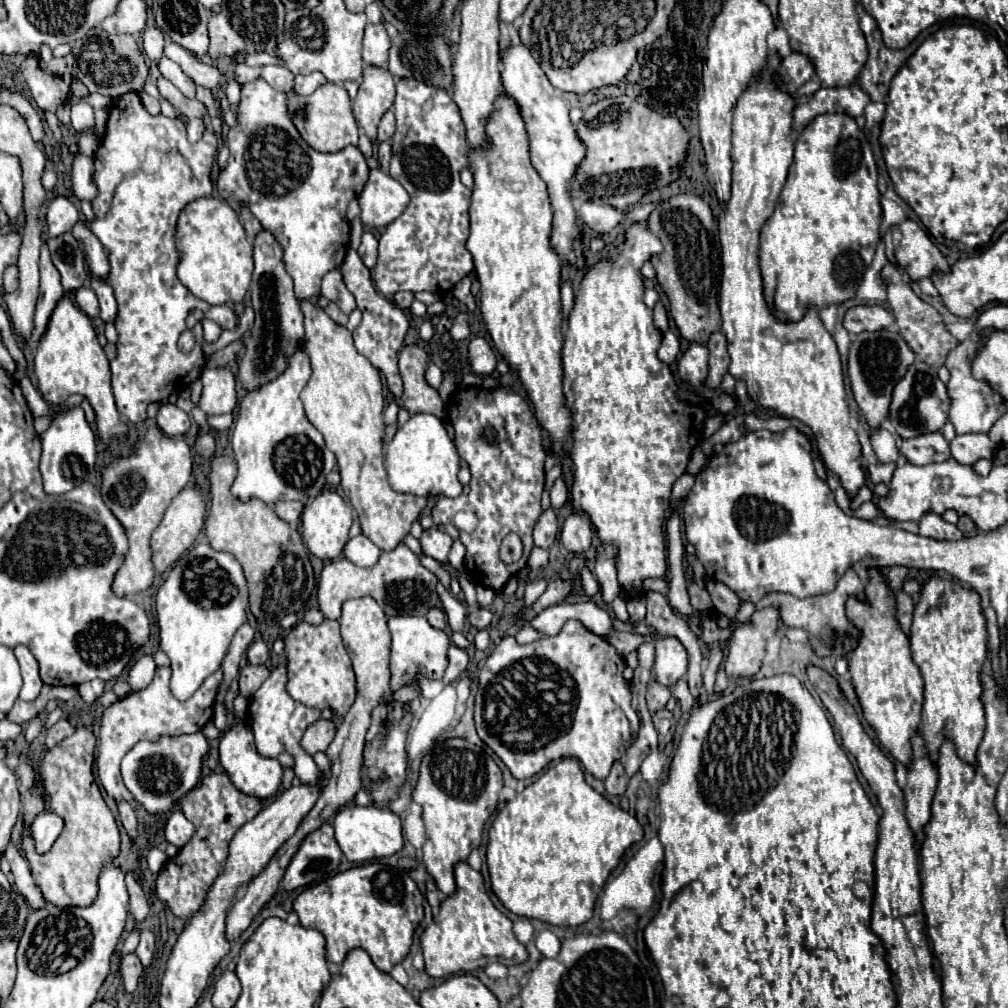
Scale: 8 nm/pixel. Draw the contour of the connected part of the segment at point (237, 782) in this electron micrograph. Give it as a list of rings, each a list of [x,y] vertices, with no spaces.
[[[236,724],[234,728],[230,728],[222,734],[222,738],[220,738],[220,764],[226,770],[226,774],[230,776],[232,784],[246,796],[256,796],[260,800],[266,800],[266,798],[272,798],[280,788],[280,780],[282,780],[280,762],[274,758],[264,758],[256,752],[254,734],[246,724]]]

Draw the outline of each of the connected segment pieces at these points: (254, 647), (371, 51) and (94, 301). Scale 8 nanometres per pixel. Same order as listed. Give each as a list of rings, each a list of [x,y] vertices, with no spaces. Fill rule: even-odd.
[[[254,640],[248,650],[246,650],[246,658],[248,658],[248,664],[266,664],[270,656],[270,650],[268,646],[264,644],[264,640]]]
[[[370,24],[364,32],[364,48],[362,58],[370,66],[386,66],[388,62],[388,50],[390,50],[390,38],[386,34],[384,24]]]
[[[86,286],[78,288],[76,294],[74,294],[74,302],[76,302],[78,308],[80,308],[82,312],[86,312],[90,318],[96,318],[96,316],[100,314],[100,304],[98,304],[98,298],[96,298],[96,294],[94,294],[92,288],[86,288]]]

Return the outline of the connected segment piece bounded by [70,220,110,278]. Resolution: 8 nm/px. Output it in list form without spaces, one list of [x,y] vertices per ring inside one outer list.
[[[82,220],[76,222],[70,232],[80,242],[90,272],[94,276],[98,276],[98,278],[106,278],[108,276],[108,270],[110,270],[108,258],[106,258],[106,250],[100,244],[100,240],[96,240],[96,234],[88,228],[88,222],[82,222]]]

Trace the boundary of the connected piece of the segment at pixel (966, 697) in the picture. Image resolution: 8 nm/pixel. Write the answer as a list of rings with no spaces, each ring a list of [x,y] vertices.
[[[930,578],[914,610],[910,632],[912,658],[924,678],[922,738],[930,760],[938,762],[938,750],[944,740],[956,746],[958,758],[976,766],[976,750],[984,738],[986,718],[982,704],[982,666],[988,658],[986,622],[976,592],[964,590],[956,580]]]

